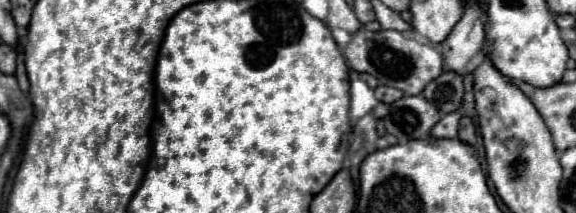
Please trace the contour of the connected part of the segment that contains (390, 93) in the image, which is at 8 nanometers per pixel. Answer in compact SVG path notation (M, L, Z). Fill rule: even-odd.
M378 85L376 87L376 99L378 101L382 101L382 103L394 103L396 99L400 99L400 97L404 97L404 93L400 91L400 89L394 89L394 87L386 87L386 85Z

